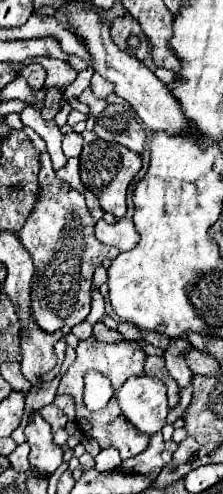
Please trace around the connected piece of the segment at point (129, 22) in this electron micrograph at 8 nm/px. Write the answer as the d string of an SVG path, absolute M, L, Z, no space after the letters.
M132 16L116 18L110 28L110 34L116 44L122 44L122 48L128 50L128 54L136 56L140 62L144 62L150 56L150 48L148 48L150 40L148 36L144 36L136 18Z

